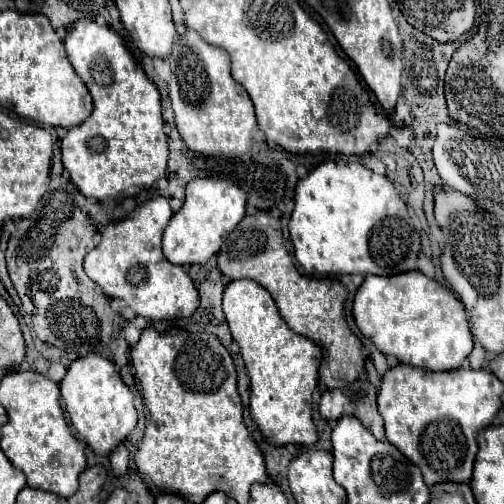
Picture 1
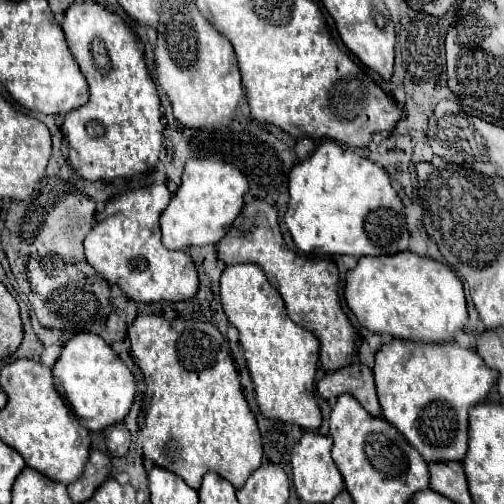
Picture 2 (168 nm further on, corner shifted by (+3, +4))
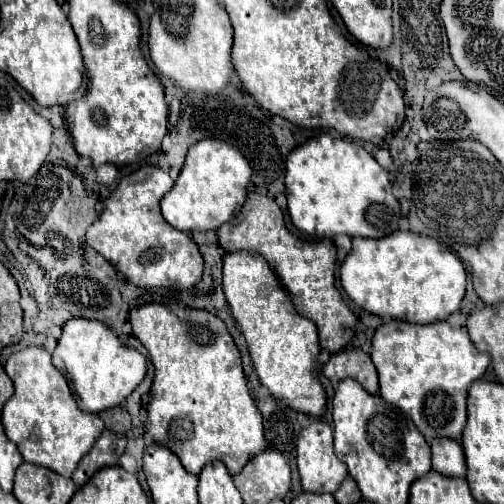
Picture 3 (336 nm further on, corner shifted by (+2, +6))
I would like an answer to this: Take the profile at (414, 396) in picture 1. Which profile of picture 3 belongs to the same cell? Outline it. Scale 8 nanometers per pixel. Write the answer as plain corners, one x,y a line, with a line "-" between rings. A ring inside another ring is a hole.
385,321
375,331
371,359
379,373
379,395
401,409
427,441
443,437
461,441
467,421
467,389
483,377
491,363
487,353
475,349
467,329
455,329
447,321
433,325

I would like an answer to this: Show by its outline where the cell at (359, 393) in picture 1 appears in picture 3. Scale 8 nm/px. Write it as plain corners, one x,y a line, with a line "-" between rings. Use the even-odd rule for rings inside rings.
345,349
341,353
331,355
329,363
323,367
323,375
333,383
339,383
349,377
359,381
367,393
379,393
375,365
371,363
371,357
365,355
361,349

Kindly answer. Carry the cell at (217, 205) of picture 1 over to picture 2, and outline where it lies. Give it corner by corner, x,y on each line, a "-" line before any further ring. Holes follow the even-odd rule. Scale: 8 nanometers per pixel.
216,157
188,159
182,173
182,183
160,215
164,247
188,249
190,245
216,245
238,217
246,191
248,179
236,165

